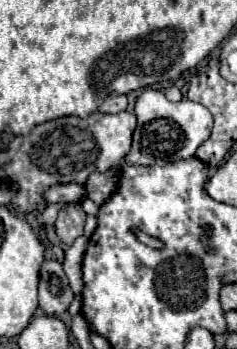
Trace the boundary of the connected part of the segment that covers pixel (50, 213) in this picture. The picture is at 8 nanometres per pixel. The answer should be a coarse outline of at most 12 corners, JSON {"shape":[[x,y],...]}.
{"shape":[[65,203],[49,204],[37,215],[39,223],[51,227]]}

